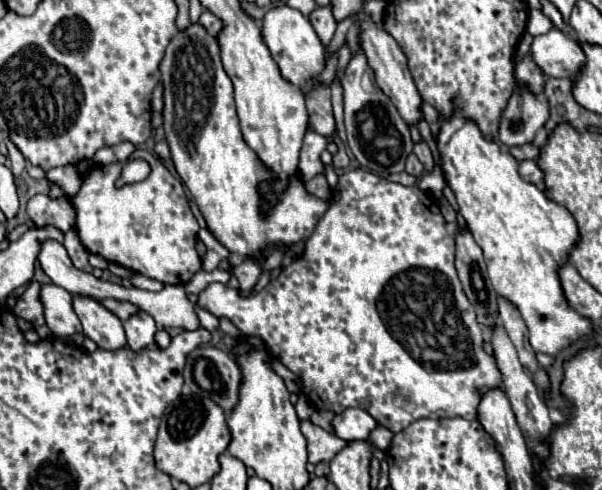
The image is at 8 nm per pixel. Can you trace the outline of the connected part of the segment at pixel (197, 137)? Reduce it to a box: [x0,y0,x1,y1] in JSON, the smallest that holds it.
[160,23,328,267]

